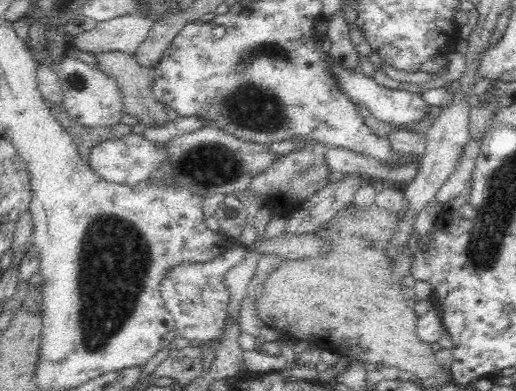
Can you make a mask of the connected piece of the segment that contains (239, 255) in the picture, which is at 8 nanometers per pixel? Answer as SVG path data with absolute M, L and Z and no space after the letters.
M235 243L218 258L206 262L182 262L172 265L166 270L160 291L168 311L175 319L178 335L190 340L191 344L200 349L200 342L214 342L215 338L221 339L224 321L229 315L230 290L226 283L226 274L244 260L247 246Z

